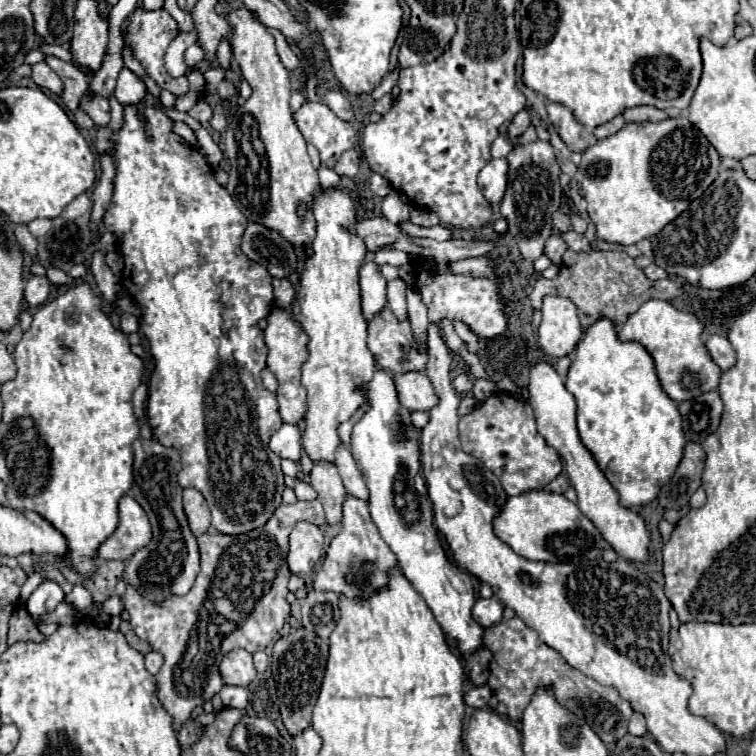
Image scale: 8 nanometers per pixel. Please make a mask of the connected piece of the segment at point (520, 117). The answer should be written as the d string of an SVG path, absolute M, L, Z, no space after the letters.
M522 109L522 111L514 117L512 125L508 127L508 141L516 143L516 137L518 137L520 133L524 133L524 131L528 129L528 125L530 125L530 113L528 113L526 109Z

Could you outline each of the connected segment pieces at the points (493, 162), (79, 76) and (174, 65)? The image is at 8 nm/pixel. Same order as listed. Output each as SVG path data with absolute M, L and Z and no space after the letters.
M490 159L490 163L478 175L478 185L482 185L482 193L492 205L498 205L502 201L506 181L508 181L506 159Z
M46 55L44 59L50 69L54 73L58 73L58 77L64 81L64 93L62 93L62 101L64 105L74 113L80 107L80 101L88 89L88 81L90 77L86 73L82 73L80 69L76 69L72 63L66 63L54 55Z
M180 33L166 49L164 63L166 71L170 73L170 77L182 77L186 73L186 63L182 59L182 53L196 43L196 33Z

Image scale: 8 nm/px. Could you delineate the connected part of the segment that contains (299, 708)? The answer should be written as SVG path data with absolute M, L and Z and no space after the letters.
M304 627L292 629L290 635L280 637L274 643L272 675L276 681L282 723L292 737L302 733L310 725L312 709L314 709L314 703L320 693L326 661L328 661L328 641L320 639L314 631L308 631Z

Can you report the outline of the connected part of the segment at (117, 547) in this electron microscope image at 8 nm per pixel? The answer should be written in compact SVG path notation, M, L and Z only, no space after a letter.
M132 495L120 499L120 523L112 537L108 537L100 549L100 559L130 559L138 549L150 543L152 531L144 509L134 501Z

